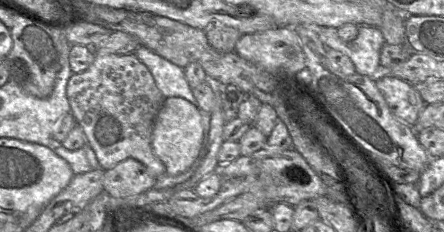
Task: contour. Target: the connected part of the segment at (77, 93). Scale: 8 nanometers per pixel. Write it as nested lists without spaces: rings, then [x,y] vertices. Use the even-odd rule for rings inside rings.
[[[134,53],[95,54],[93,63],[85,71],[70,77],[67,98],[101,169],[111,169],[125,159],[133,158],[144,164],[155,178],[166,173],[164,164],[152,149],[154,120],[166,98],[149,69]]]

